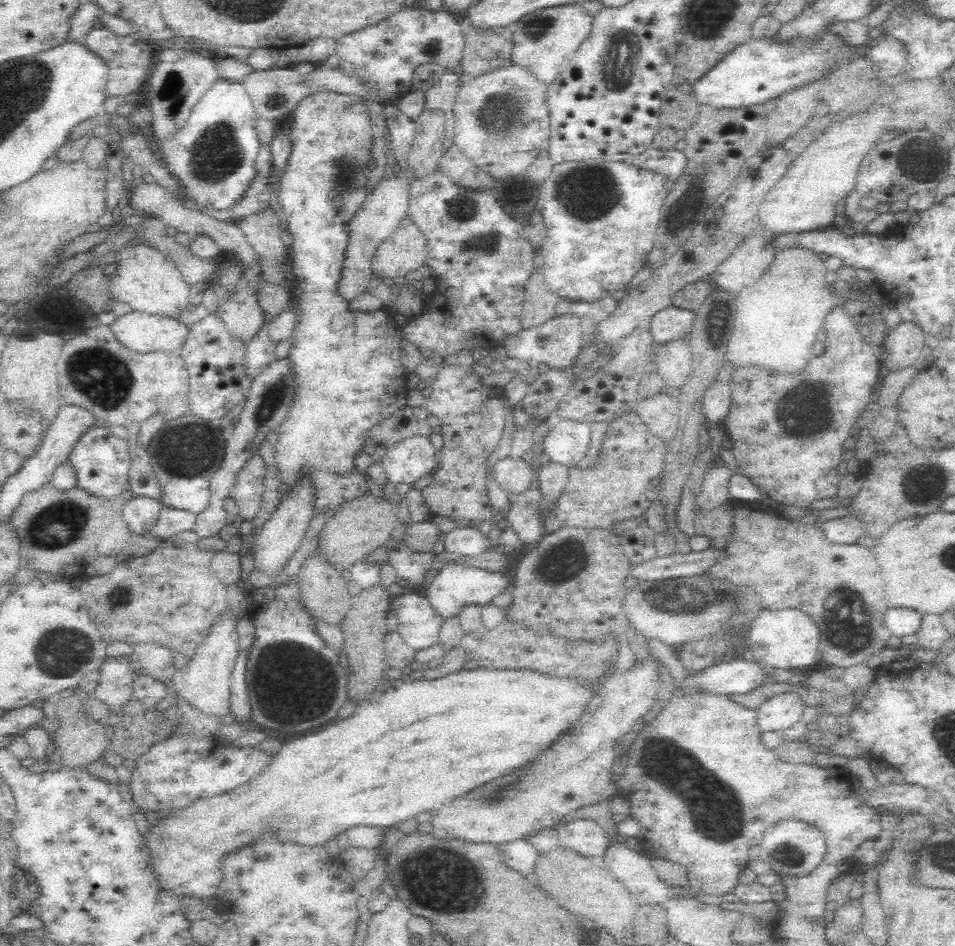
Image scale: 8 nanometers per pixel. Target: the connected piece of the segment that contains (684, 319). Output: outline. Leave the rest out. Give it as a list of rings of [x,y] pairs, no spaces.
[[[670,305],[651,318],[651,334],[655,345],[672,340],[685,340],[692,330],[696,313],[689,308]]]

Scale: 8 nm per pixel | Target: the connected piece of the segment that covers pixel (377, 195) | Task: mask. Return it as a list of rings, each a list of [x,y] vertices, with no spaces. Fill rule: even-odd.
[[[386,174],[374,192],[367,194],[364,202],[360,204],[354,217],[349,223],[349,244],[346,253],[346,264],[340,288],[345,292],[345,297],[354,299],[363,289],[370,288],[374,283],[374,271],[371,269],[371,261],[378,246],[390,234],[395,232],[399,223],[408,216],[410,194],[412,194],[412,182],[416,182],[418,176],[394,176],[388,178]]]

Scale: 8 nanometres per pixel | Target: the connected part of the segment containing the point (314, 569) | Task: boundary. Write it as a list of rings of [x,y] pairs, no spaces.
[[[314,554],[301,566],[299,578],[301,578],[299,580],[301,597],[309,611],[320,622],[326,622],[330,626],[343,624],[348,604],[342,600],[348,598],[342,594],[346,592],[346,582],[338,574],[338,570],[334,570],[330,563],[326,563],[318,554]]]

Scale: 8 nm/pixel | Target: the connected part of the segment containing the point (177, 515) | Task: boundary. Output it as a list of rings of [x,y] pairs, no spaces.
[[[161,507],[158,520],[154,522],[154,526],[147,531],[147,536],[165,539],[176,536],[185,530],[193,530],[196,517],[192,513],[186,511]]]

